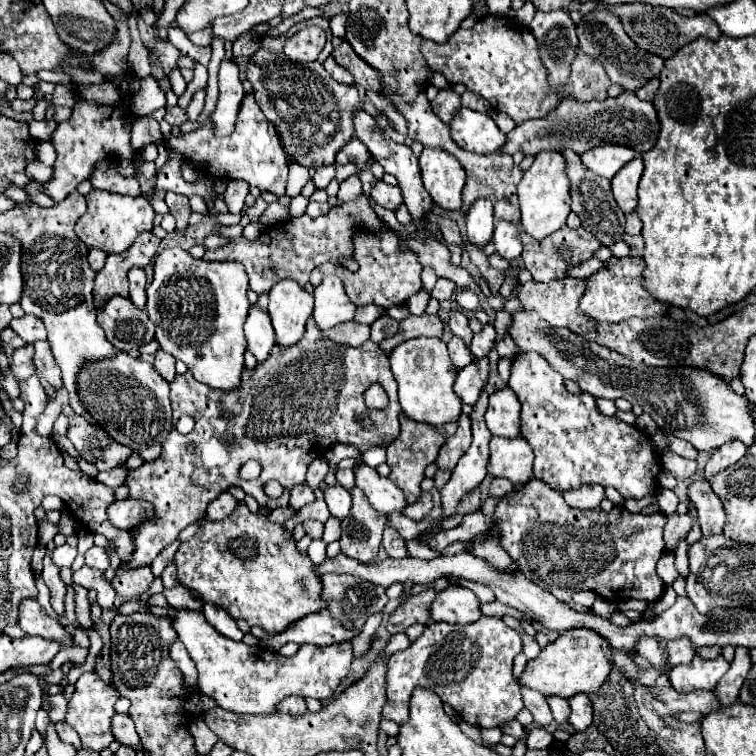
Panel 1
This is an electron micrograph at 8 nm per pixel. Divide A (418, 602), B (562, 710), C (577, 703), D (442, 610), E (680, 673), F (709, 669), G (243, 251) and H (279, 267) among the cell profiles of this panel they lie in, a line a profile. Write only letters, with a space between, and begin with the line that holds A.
A
B
C
D
E F
G H

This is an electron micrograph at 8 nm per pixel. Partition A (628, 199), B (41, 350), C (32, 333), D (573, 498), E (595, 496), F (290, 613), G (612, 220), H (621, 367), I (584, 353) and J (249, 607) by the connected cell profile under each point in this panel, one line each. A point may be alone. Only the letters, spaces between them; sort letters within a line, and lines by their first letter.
A
B
C
D E
F J
G
H I

